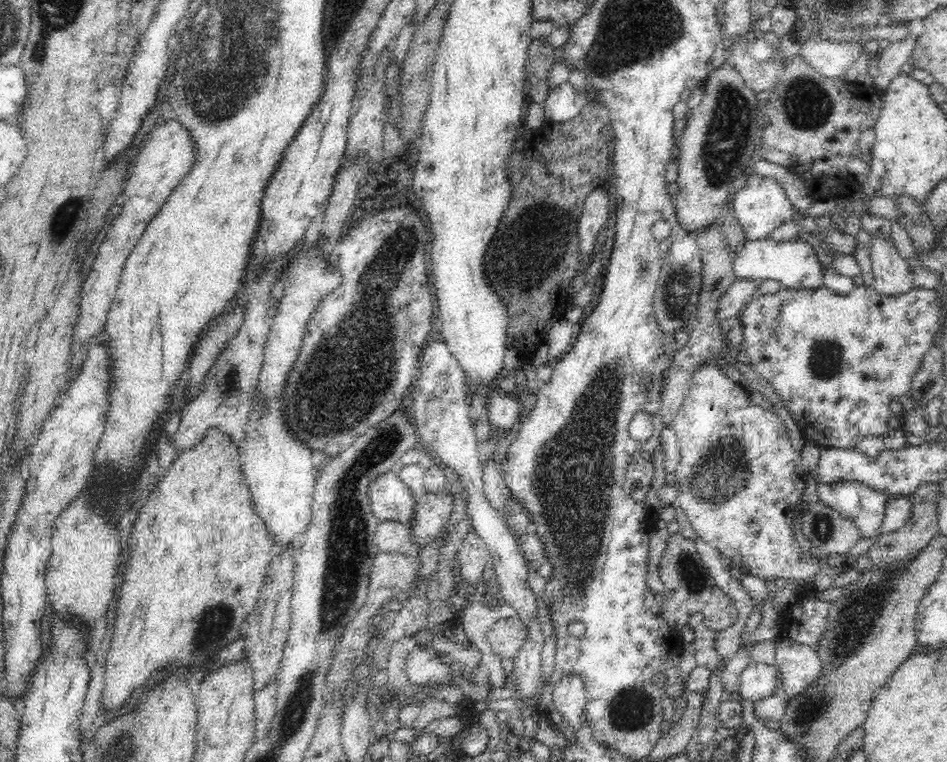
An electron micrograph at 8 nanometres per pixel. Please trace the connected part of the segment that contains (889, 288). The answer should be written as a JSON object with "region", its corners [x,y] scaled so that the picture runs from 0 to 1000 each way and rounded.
{"region":[[[920,307],[918,337],[923,360],[919,373],[927,387],[946,390],[965,379],[965,358],[939,310]]]}

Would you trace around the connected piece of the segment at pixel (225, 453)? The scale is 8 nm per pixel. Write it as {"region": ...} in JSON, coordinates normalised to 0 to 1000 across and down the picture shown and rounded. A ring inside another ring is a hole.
{"region":[[[222,562],[218,573],[207,587],[199,588],[183,604],[178,612],[178,618],[174,627],[166,633],[165,640],[157,651],[154,661],[148,667],[145,680],[140,688],[136,701],[136,722],[137,734],[134,736],[134,744],[130,745],[129,769],[127,769],[124,795],[122,811],[120,814],[120,829],[118,829],[118,839],[116,849],[113,854],[111,879],[111,902],[107,909],[106,932],[116,934],[129,929],[133,924],[133,919],[139,913],[139,908],[144,903],[152,900],[163,885],[173,882],[173,879],[182,879],[182,877],[200,877],[201,879],[209,879],[213,875],[214,879],[220,879],[227,866],[227,858],[245,845],[247,840],[251,839],[253,824],[260,816],[264,803],[270,798],[275,774],[281,765],[283,748],[287,740],[287,735],[293,726],[293,714],[288,709],[288,703],[282,697],[278,682],[270,675],[268,663],[265,655],[259,625],[257,623],[256,612],[257,597],[254,591],[243,579],[243,573],[239,573],[234,564],[229,562]],[[222,822],[226,822],[230,827],[230,832],[220,829]]]}

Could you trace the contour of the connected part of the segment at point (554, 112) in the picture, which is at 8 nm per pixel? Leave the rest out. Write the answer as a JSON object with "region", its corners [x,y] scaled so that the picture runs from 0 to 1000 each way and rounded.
{"region":[[[596,108],[583,115],[570,138],[574,143],[577,157],[595,161],[610,152],[621,133],[619,125],[608,121],[603,110]]]}

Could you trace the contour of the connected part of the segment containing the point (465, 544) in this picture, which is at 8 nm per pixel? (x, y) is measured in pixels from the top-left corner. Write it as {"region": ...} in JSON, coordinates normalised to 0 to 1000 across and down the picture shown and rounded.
{"region":[[[501,697],[494,698],[488,709],[483,727],[483,761],[494,762],[497,768],[509,769],[510,748],[518,741],[515,715]]]}

